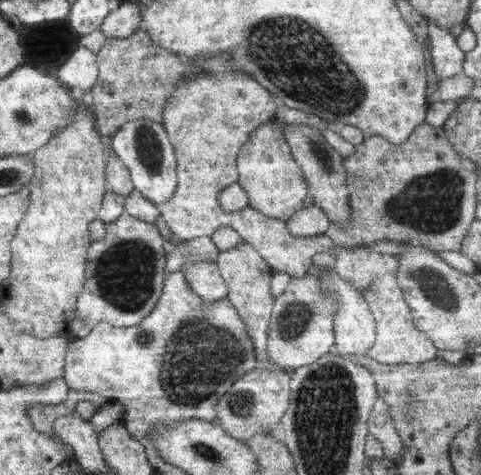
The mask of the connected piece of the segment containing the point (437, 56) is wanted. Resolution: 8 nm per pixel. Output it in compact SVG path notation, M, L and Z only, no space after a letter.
M430 19L428 26L432 42L433 69L437 77L445 79L463 72L465 52L459 48L456 38Z

